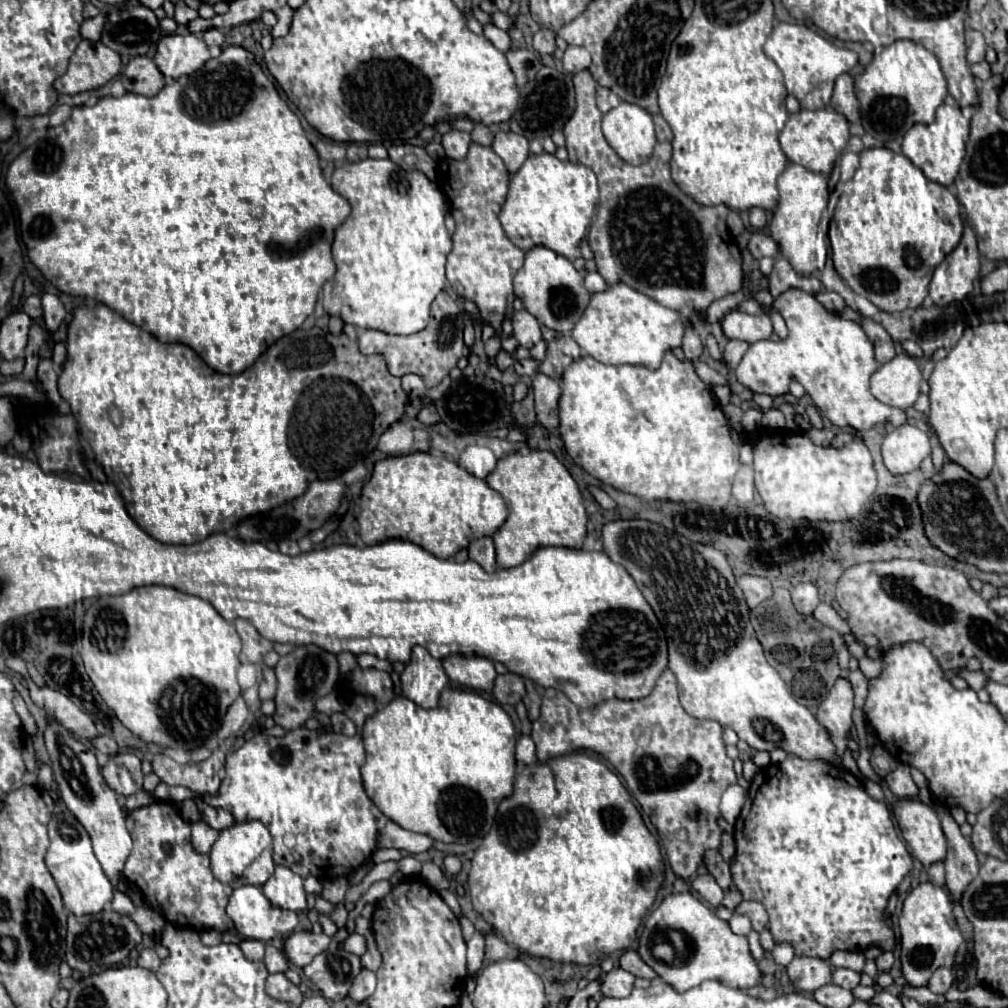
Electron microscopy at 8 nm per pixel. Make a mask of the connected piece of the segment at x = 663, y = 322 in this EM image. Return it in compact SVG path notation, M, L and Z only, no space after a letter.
M615 283L605 291L591 295L591 303L571 331L571 337L587 355L601 363L631 363L653 371L661 365L661 359L667 351L681 347L683 333L685 323L681 321L681 315L677 311L659 305L651 297L631 289L625 283Z

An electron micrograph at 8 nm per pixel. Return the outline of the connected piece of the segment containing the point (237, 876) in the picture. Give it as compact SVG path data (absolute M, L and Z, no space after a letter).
M245 821L235 823L231 829L219 831L217 841L211 847L211 871L221 881L231 885L233 889L241 885L255 885L261 887L273 873L273 847L271 847L271 835L269 829L261 821Z

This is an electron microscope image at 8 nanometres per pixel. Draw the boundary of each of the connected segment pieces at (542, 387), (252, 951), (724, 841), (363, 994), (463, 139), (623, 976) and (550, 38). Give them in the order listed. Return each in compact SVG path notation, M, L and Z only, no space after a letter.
M537 373L533 377L533 395L535 395L537 421L545 429L555 429L559 425L559 417L557 417L557 403L561 397L559 383L543 373Z
M243 939L239 943L243 955L249 959L249 961L263 961L263 953L265 953L265 947L261 941L253 941L253 939Z
M723 831L721 835L721 855L725 857L725 861L729 863L733 859L733 853L735 853L735 845L733 845L733 835Z
M363 969L355 979L353 979L353 985L349 989L349 997L357 1003L365 1001L375 989L375 973L373 971L367 971Z
M451 129L449 133L443 135L441 145L443 145L445 155L447 155L449 159L461 159L461 157L465 157L465 153L469 151L471 135L469 135L469 133L463 133L463 131Z
M615 967L605 975L601 993L605 997L627 997L633 991L633 981L635 981L635 975L631 975L621 967Z
M541 27L541 29L533 35L533 47L535 47L541 55L551 55L553 49L555 49L555 31Z

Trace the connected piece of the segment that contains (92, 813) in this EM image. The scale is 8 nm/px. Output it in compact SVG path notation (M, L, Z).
M53 717L47 719L43 737L45 737L45 747L47 747L47 753L51 759L53 777L59 783L63 803L81 821L81 825L89 831L95 855L97 855L99 863L103 865L105 875L109 879L117 879L119 881L117 887L121 891L127 891L127 885L121 881L121 875L123 875L125 857L129 857L133 841L125 827L125 813L117 803L117 793L105 783L95 755Z

